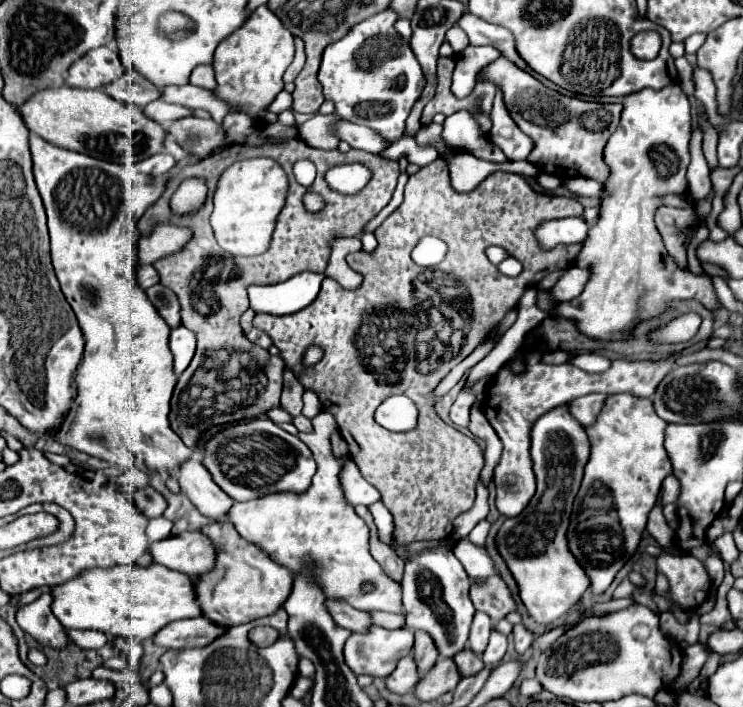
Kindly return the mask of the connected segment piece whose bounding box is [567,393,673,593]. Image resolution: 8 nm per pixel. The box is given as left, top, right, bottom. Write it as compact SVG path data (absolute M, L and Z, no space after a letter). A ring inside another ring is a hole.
M617 393L605 401L597 421L587 429L591 437L591 457L573 503L567 539L571 553L587 571L595 593L603 593L613 583L617 571L639 547L647 515L657 501L661 483L673 473L663 447L665 427L667 423L655 413L651 399ZM597 483L609 491L589 491Z

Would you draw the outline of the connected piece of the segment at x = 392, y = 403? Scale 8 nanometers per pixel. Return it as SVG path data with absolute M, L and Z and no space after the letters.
M393 395L377 407L375 421L389 431L405 433L417 427L417 415L419 411L415 409L415 403L409 397Z

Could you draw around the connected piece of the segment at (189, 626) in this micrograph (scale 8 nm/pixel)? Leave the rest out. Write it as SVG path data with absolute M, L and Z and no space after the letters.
M195 617L195 619L181 619L169 623L155 635L155 643L167 649L185 649L185 647L205 647L219 635L223 635L227 627L215 627L211 619Z

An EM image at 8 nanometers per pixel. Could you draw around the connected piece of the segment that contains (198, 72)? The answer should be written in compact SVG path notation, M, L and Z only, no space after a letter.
M199 65L195 71L192 71L189 81L193 85L213 91L213 89L215 89L213 67L211 67L211 65Z

